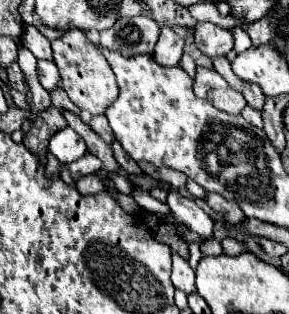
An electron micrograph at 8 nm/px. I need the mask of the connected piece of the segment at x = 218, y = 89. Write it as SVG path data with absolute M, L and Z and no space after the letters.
M197 67L193 91L195 91L197 97L207 99L217 109L233 113L233 115L241 113L241 109L247 105L245 97L239 91L231 89L229 83L217 71L213 71L213 69Z

